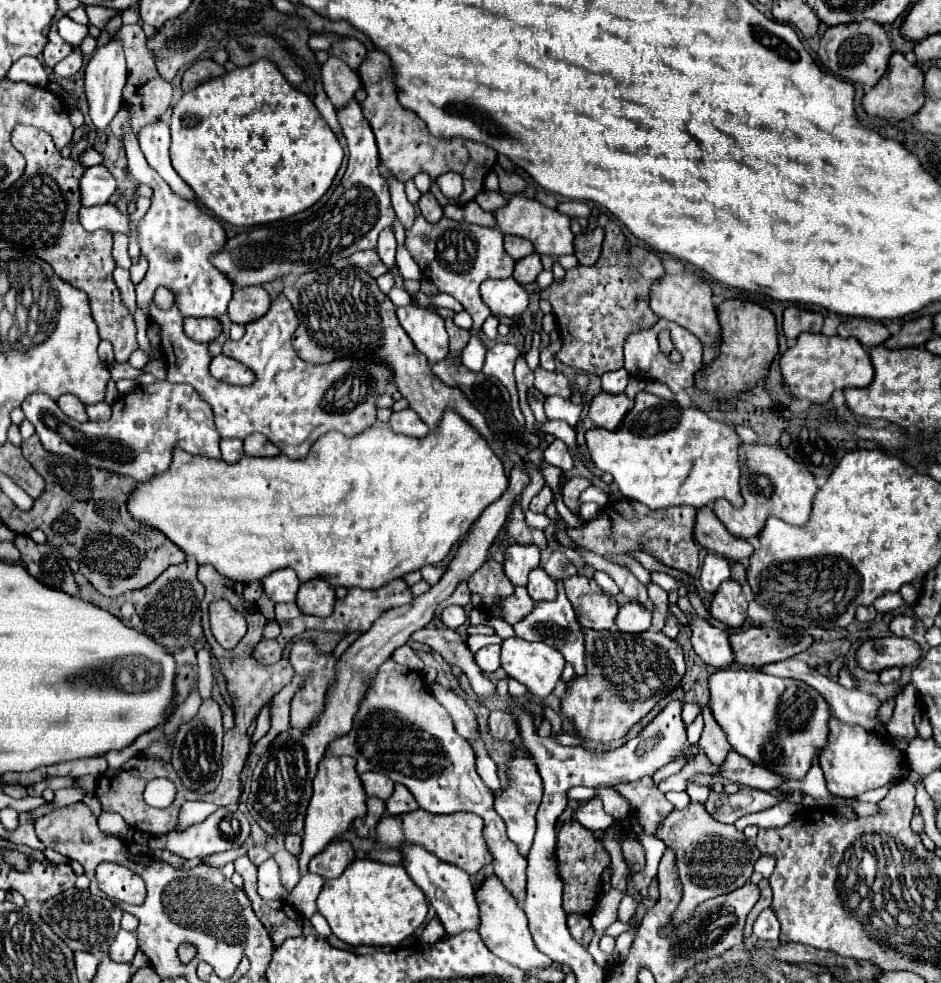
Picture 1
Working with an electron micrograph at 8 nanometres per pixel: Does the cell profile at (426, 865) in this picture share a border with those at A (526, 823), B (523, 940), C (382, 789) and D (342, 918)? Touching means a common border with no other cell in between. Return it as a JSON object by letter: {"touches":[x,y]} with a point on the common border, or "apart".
{"A":"apart","B":{"touches":[478,909]},"C":"apart","D":{"touches":[416,884]}}

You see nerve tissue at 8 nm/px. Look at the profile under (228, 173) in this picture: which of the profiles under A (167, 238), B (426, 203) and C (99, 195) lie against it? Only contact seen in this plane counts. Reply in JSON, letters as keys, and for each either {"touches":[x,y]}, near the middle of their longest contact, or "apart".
{"A":{"touches":[213,214]},"B":"apart","C":"apart"}

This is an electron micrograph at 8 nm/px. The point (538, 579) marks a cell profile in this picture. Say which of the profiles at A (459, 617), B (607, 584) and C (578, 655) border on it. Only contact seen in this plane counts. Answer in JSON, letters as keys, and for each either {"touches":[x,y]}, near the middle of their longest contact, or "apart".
{"A":"apart","B":"apart","C":{"touches":[555,597]}}

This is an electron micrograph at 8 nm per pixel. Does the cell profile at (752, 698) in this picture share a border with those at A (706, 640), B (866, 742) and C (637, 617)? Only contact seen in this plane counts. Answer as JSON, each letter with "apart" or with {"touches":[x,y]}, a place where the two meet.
{"A":{"touches":[724,667]},"B":{"touches":[827,736]},"C":"apart"}

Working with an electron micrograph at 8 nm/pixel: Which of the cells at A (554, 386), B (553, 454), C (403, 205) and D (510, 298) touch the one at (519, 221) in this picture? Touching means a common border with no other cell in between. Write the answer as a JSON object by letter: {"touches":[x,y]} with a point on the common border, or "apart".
{"A":"apart","B":"apart","C":"apart","D":"apart"}

